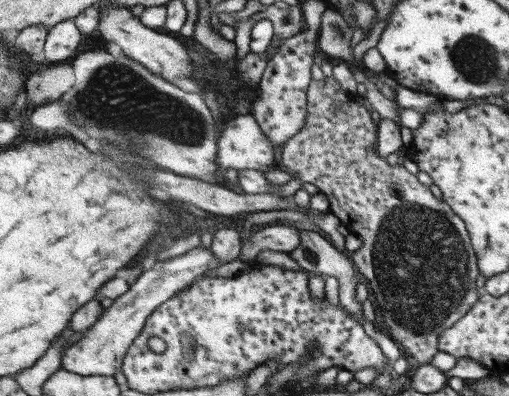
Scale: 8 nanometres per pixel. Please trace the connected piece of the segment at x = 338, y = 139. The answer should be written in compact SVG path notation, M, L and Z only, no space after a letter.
M324 77L323 80L313 81L313 87L308 90L308 100L309 103L311 103L311 110L309 111L305 128L297 137L284 145L280 159L280 167L291 172L294 177L301 179L301 181L315 185L319 191L328 198L330 203L329 209L341 219L342 225L345 226L349 232L362 237L362 247L353 253L352 262L356 265L360 276L365 277L367 283L369 283L377 306L380 308L384 323L389 328L390 335L408 349L413 359L415 359L419 365L429 364L430 361L433 361L433 357L439 353L439 336L441 336L445 330L457 325L459 320L467 315L469 310L476 305L477 300L481 298L479 293L477 293L477 285L475 285L480 275L479 259L474 245L472 244L468 227L463 219L461 219L461 216L455 213L452 206L445 200L435 197L433 191L429 189L429 186L423 185L423 183L417 179L416 174L409 173L400 162L395 165L389 165L389 163L385 161L384 156L379 153L378 149L380 143L380 122L375 123L375 119L371 117L369 109L367 109L365 105L355 102L353 95L345 93L343 87L341 87L341 83L339 83L335 77Z

